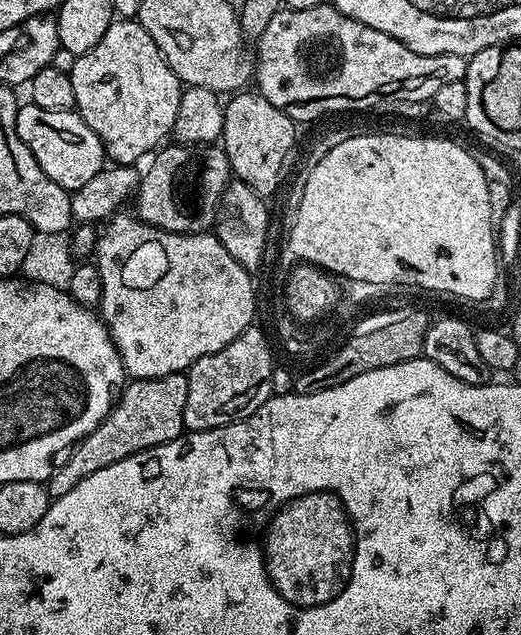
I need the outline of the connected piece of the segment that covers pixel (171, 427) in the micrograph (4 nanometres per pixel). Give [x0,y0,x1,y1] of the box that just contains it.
[44,373,188,500]

